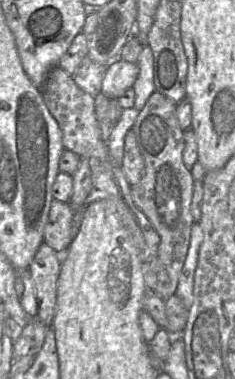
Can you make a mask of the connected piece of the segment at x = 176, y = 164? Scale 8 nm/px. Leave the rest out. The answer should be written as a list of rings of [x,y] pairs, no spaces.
[[[155,90],[132,127],[145,161],[145,169],[139,183],[131,186],[131,196],[160,237],[156,262],[157,284],[154,291],[164,300],[176,293],[194,224],[190,210],[194,179],[191,170],[183,162],[184,130],[177,119],[177,104]]]

